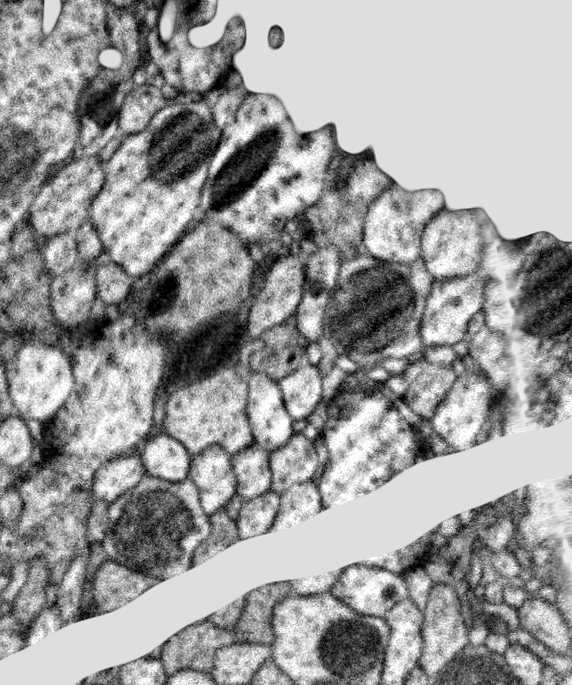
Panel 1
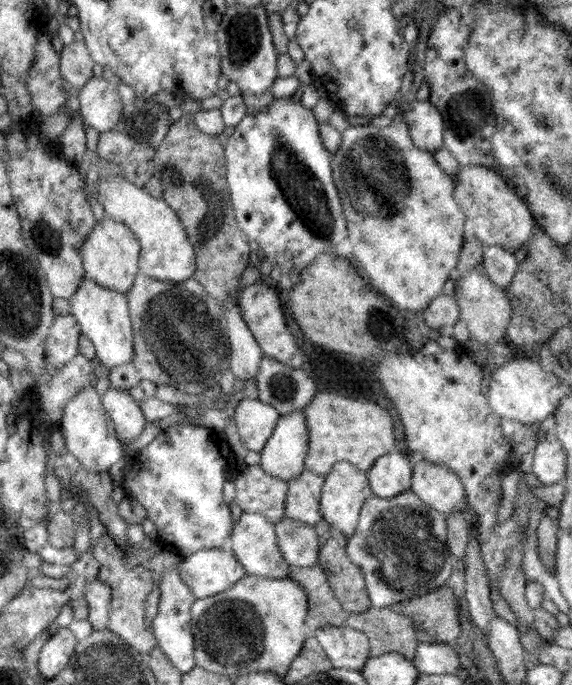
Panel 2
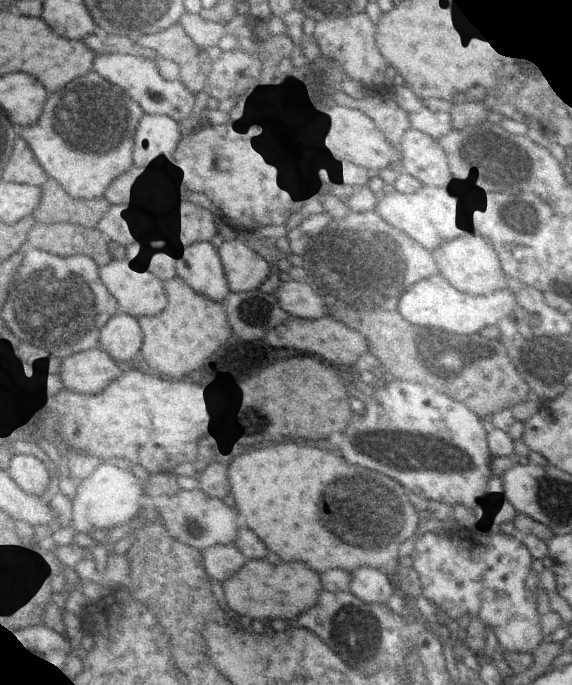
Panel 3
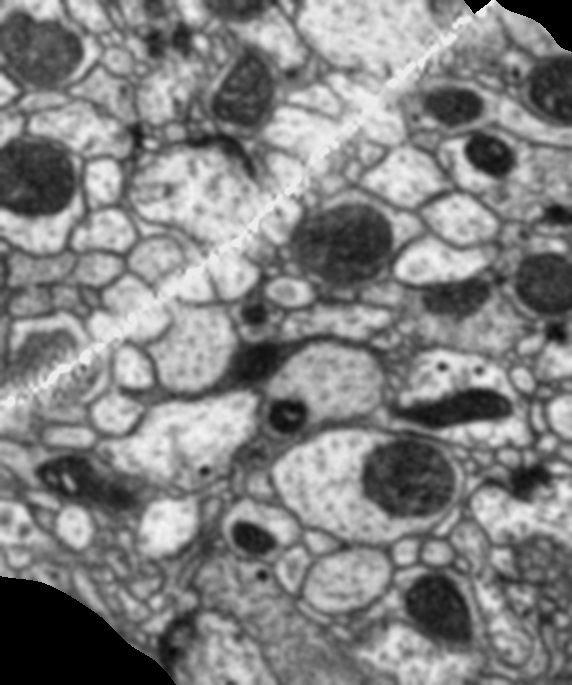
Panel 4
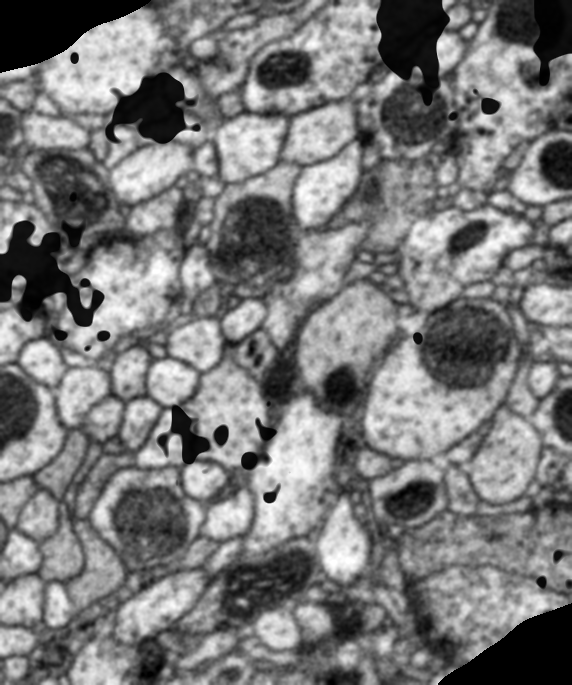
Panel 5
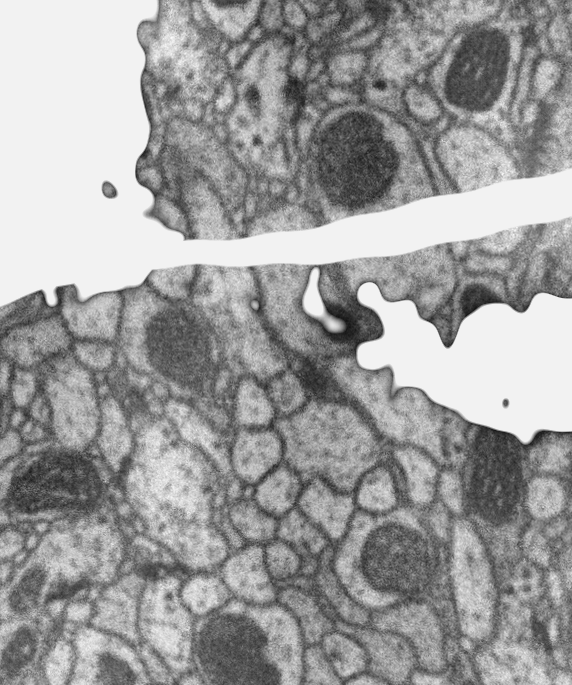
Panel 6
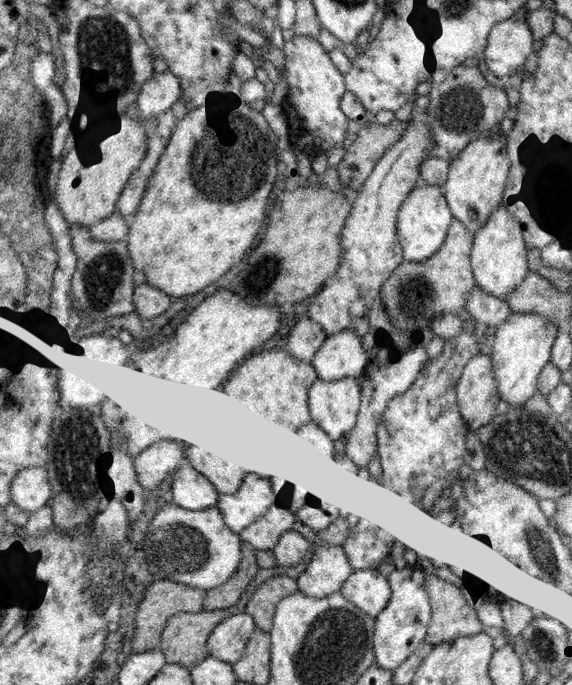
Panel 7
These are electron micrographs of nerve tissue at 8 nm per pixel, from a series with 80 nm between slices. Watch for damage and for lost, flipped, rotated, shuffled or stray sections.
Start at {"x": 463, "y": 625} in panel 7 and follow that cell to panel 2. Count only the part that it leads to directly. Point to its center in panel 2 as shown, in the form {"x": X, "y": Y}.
{"x": 128, "y": 610}

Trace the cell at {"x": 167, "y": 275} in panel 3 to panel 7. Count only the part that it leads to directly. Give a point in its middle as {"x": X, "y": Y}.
{"x": 262, "y": 535}

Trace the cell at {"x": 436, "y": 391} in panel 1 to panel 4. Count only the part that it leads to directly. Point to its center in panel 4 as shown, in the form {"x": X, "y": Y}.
{"x": 283, "y": 168}

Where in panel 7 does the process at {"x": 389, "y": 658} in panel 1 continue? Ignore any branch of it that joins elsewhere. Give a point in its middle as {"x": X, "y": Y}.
{"x": 398, "y": 629}

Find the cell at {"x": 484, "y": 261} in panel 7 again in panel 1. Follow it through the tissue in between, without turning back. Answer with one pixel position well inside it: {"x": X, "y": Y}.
{"x": 451, "y": 303}

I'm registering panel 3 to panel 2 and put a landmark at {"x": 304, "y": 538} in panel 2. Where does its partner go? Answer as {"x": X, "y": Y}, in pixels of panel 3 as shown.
{"x": 122, "y": 235}

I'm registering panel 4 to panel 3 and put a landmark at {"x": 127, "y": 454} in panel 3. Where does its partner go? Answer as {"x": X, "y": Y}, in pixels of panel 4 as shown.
{"x": 167, "y": 485}

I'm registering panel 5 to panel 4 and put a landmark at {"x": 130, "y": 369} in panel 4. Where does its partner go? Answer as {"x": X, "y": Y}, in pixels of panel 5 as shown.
{"x": 203, "y": 485}

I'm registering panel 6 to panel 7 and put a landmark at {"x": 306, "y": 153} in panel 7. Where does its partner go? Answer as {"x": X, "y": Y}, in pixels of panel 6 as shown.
{"x": 275, "y": 157}

